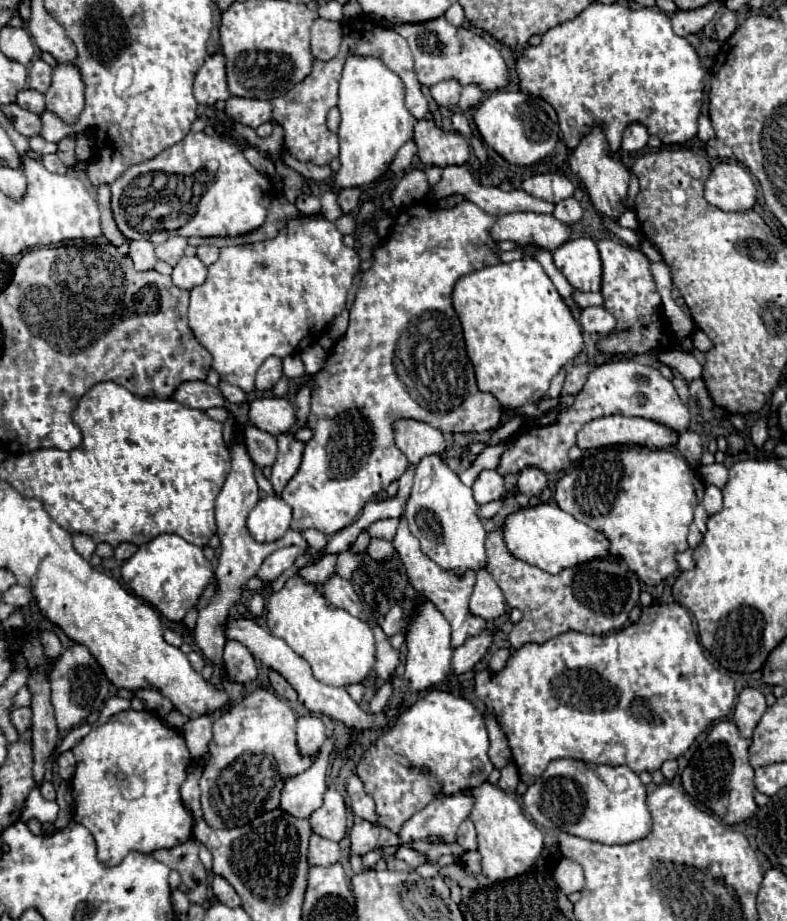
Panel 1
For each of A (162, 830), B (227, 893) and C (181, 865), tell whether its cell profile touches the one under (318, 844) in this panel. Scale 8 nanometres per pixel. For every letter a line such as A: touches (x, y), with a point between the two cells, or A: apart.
A: apart
B: apart
C: apart

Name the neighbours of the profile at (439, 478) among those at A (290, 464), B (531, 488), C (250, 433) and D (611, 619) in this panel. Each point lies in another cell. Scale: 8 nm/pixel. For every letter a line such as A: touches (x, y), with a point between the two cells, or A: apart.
A: apart
B: apart
C: apart
D: touches (485, 551)

